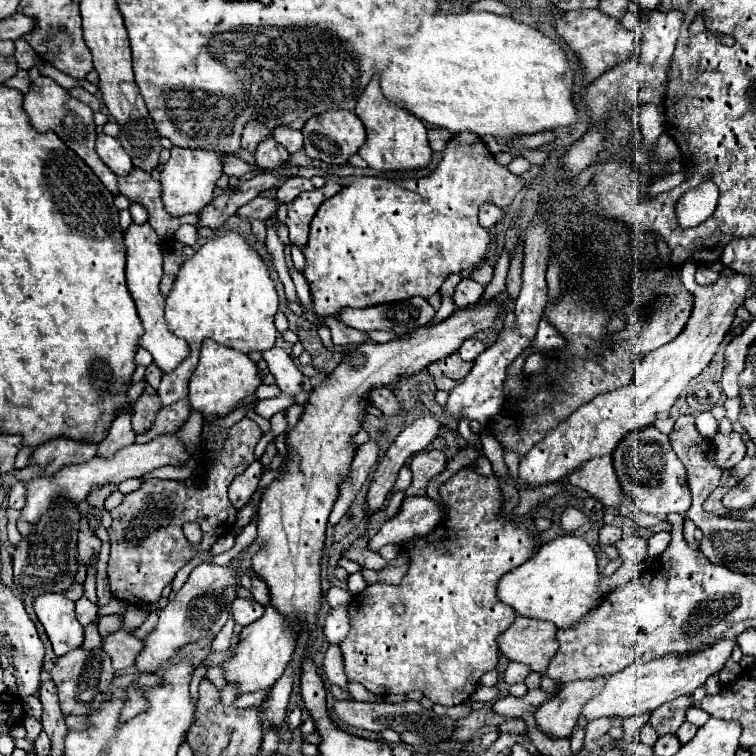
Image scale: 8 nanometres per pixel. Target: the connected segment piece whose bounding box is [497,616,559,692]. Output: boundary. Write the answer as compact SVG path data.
M517 616L515 622L497 640L501 654L513 662L527 664L533 672L541 674L541 688L548 692L555 692L557 688L557 684L545 676L549 660L559 650L555 632L555 624Z

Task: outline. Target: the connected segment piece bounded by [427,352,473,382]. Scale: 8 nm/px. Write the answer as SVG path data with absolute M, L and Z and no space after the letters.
M455 352L455 354L451 354L451 356L447 356L445 360L439 360L439 362L433 362L429 368L427 368L427 372L437 380L437 378L441 378L441 376L445 376L445 378L451 378L451 380L463 380L467 374L469 374L469 370L473 368L473 362L463 362L461 358L459 358L459 354Z

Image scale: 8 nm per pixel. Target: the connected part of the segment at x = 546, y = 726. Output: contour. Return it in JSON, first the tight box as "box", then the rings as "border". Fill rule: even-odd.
{"box":[535,676,605,738],"border":[[[601,676],[595,680],[565,684],[553,700],[543,704],[535,714],[539,728],[545,730],[543,734],[549,738],[569,738],[581,714],[581,704],[585,704],[585,700],[597,692],[597,684],[605,684],[605,678]]]}

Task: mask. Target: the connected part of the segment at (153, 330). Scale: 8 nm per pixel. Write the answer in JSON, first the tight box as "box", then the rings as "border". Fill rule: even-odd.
{"box":[125,224,189,372],"border":[[[131,224],[125,230],[125,246],[127,246],[127,288],[135,300],[137,314],[141,318],[141,324],[145,328],[145,334],[141,336],[141,346],[153,356],[153,362],[163,372],[173,372],[181,360],[189,356],[189,346],[185,340],[177,338],[173,332],[167,330],[167,324],[163,320],[163,308],[165,298],[159,292],[159,280],[163,276],[163,254],[161,254],[161,242],[159,236],[153,232],[149,224]]]}

